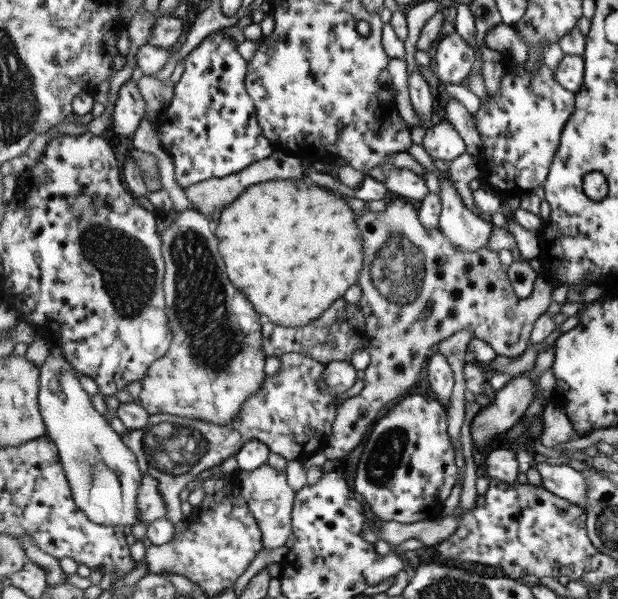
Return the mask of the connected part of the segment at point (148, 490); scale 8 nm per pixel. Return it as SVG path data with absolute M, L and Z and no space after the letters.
M150 475L142 478L141 487L137 497L137 509L139 517L147 524L156 521L160 517L165 517L167 507L162 494L159 492L157 479Z

